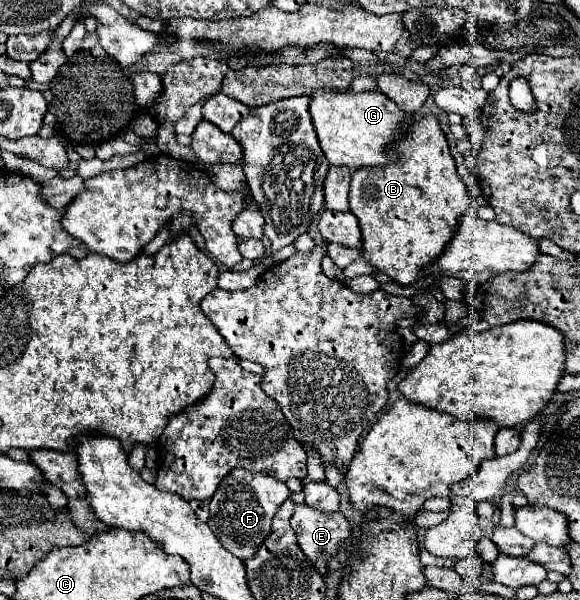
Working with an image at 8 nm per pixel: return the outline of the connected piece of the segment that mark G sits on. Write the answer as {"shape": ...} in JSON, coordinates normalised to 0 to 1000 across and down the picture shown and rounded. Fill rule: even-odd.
{"shape":[[[607,147],[593,153],[541,150],[531,187],[538,193],[552,247],[569,273],[621,280],[621,277],[662,277],[679,267],[676,260],[666,257],[666,243],[693,220],[697,187],[655,150],[638,153],[610,153]]]}

